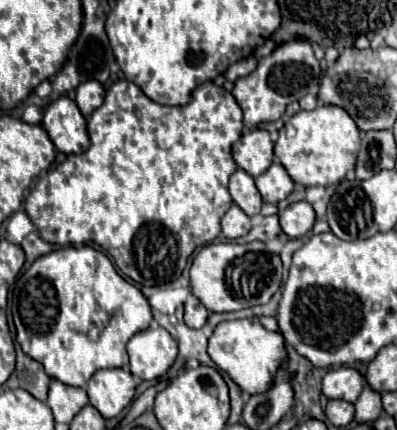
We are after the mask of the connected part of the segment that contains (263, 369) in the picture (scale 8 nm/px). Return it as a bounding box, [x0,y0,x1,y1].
[207,318,289,396]

